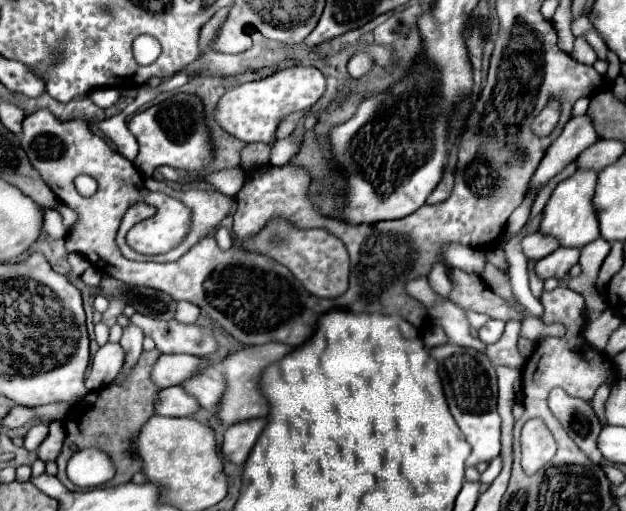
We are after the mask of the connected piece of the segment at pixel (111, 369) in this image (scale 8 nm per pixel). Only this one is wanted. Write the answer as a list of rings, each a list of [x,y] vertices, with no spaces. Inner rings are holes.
[[[116,342],[104,344],[92,360],[92,368],[90,368],[90,374],[86,378],[86,388],[90,392],[94,392],[94,390],[110,384],[118,376],[122,362],[124,362],[124,356],[126,354],[122,352],[120,344],[116,344]]]

